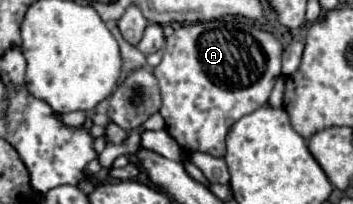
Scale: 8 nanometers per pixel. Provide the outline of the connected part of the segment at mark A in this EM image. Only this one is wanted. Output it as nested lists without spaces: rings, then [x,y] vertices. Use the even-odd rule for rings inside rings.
[[[216,19],[216,21],[206,21],[206,23],[192,23],[192,25],[182,25],[178,27],[168,39],[166,39],[166,49],[164,49],[164,57],[160,61],[160,65],[154,69],[154,75],[158,79],[160,85],[160,93],[162,93],[162,107],[160,107],[160,115],[166,121],[166,131],[178,141],[178,145],[188,151],[188,153],[210,153],[214,157],[222,157],[226,153],[226,133],[230,131],[230,127],[234,125],[234,121],[238,121],[240,117],[252,113],[254,109],[258,109],[258,105],[266,105],[268,97],[270,97],[270,89],[274,87],[274,81],[280,77],[280,59],[282,59],[282,45],[274,39],[272,33],[266,33],[246,21],[238,21],[238,19]]]

